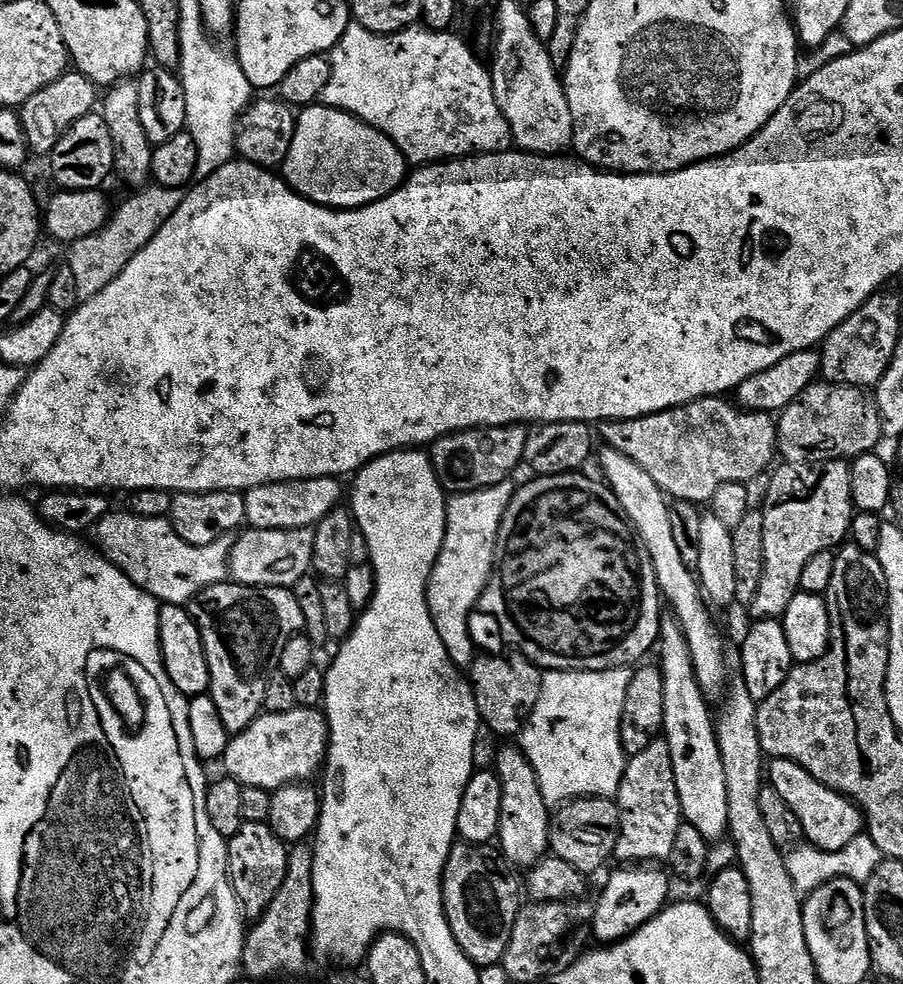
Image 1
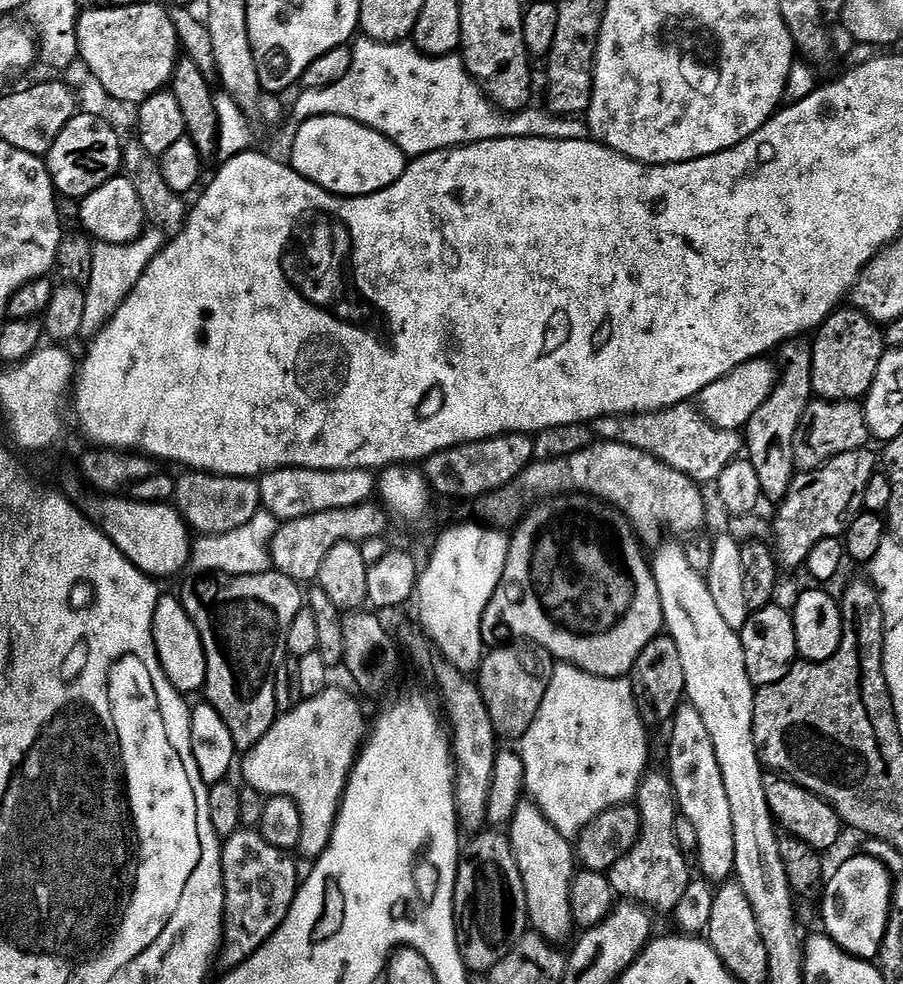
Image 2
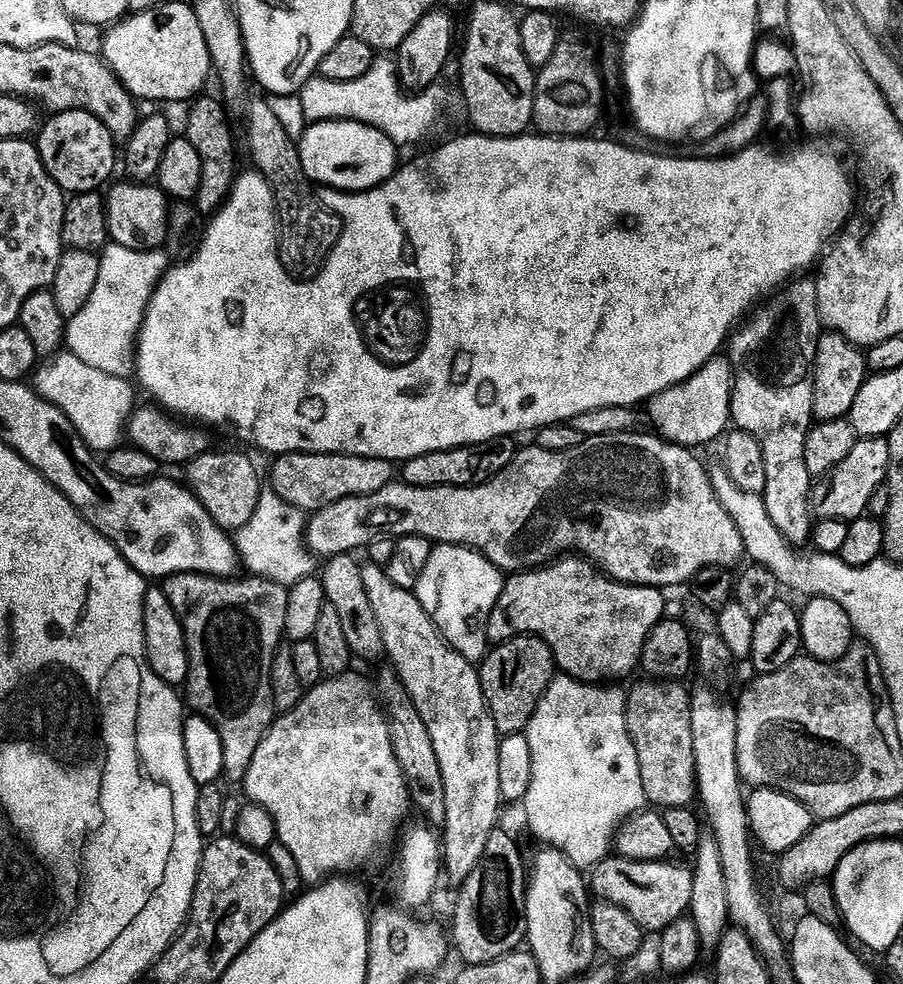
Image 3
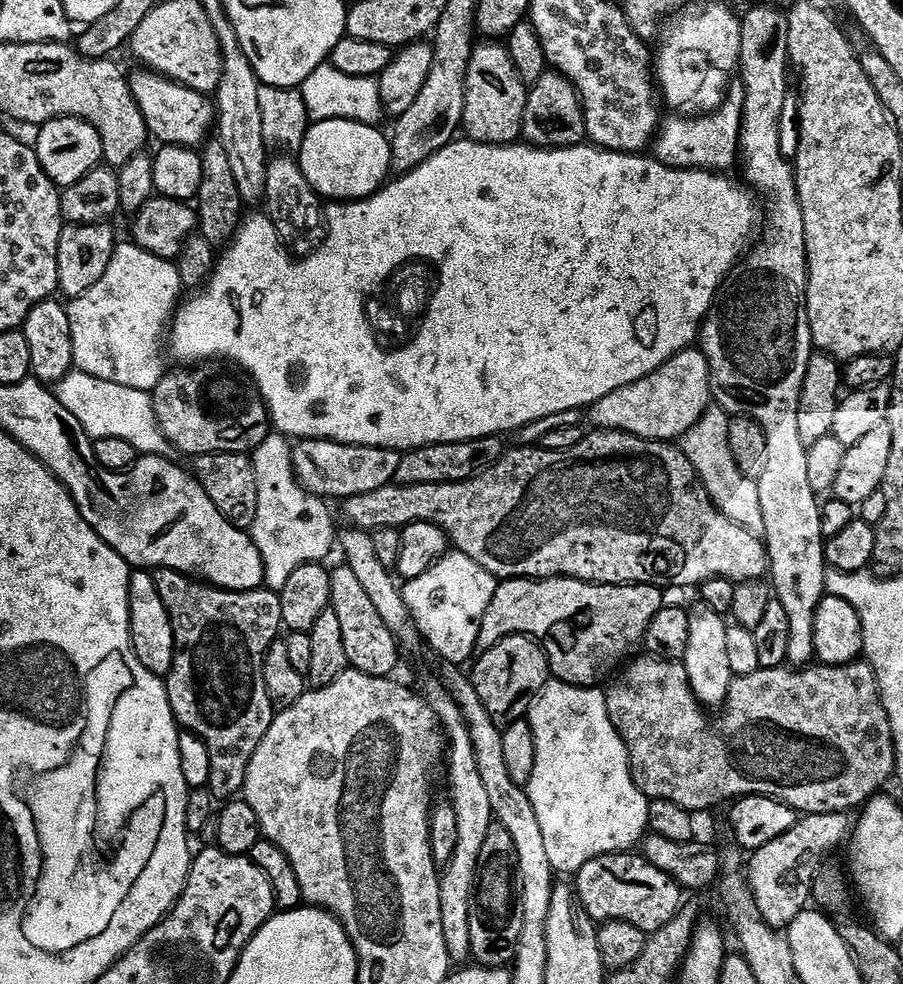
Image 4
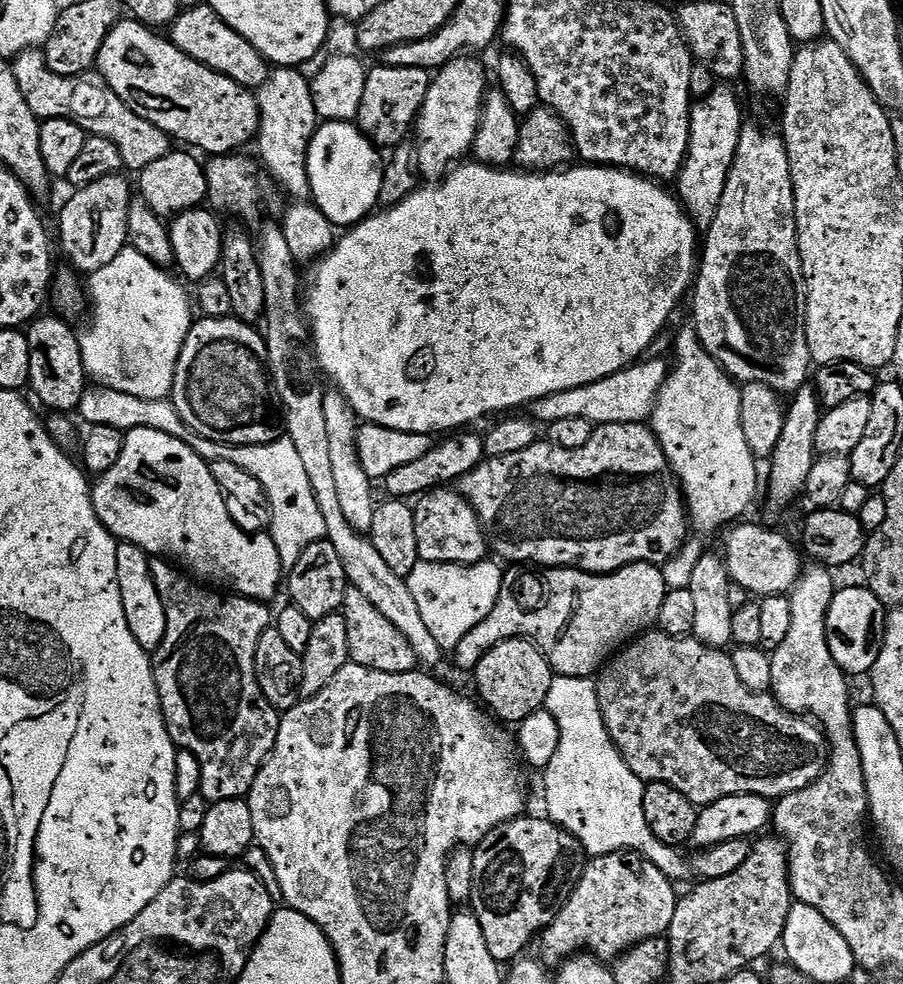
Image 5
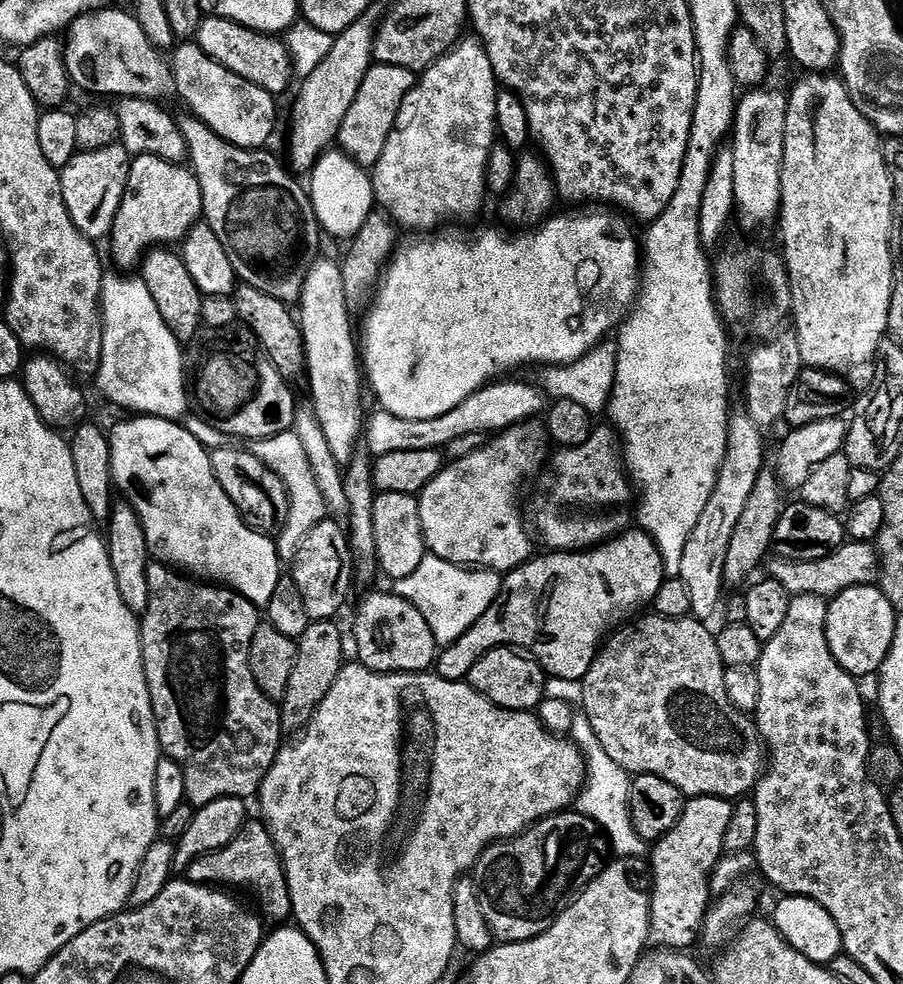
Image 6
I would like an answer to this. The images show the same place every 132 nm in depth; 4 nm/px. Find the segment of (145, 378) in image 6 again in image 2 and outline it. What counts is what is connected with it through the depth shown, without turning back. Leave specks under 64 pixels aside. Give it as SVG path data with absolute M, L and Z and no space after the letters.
M148 226L144 233L129 244L97 243L92 249L92 273L86 285L86 318L82 318L84 332L95 334L108 323L108 319L118 310L125 298L134 290L138 278L144 276L146 266L162 251L166 237L162 230Z

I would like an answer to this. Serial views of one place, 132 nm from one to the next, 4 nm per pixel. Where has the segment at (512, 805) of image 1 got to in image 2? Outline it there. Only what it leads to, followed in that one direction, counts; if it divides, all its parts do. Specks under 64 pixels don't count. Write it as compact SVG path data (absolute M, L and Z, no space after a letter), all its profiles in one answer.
M521 799L520 804L512 814L510 823L506 828L506 835L512 843L512 853L518 862L518 870L522 878L522 886L526 894L526 906L528 907L528 923L550 944L563 945L563 940L571 941L574 936L574 925L572 923L572 911L570 910L570 900L568 891L572 885L574 875L574 848L569 837L563 836L560 831L552 825L542 814L539 806L532 803L531 799Z

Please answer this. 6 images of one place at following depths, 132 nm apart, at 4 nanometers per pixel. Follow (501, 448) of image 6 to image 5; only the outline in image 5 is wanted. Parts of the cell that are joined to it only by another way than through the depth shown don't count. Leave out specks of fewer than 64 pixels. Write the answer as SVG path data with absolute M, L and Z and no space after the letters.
M433 490L417 499L414 504L417 544L420 560L429 564L478 564L490 552L490 540L484 537L485 525L477 516L471 504L456 490Z

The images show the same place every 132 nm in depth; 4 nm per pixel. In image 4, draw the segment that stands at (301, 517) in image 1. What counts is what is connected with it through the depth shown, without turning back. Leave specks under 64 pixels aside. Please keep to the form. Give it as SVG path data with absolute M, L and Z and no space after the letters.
M302 440L292 452L292 468L300 484L316 496L329 496L343 502L349 496L370 494L393 483L401 453L395 448L371 448L350 446L333 440Z

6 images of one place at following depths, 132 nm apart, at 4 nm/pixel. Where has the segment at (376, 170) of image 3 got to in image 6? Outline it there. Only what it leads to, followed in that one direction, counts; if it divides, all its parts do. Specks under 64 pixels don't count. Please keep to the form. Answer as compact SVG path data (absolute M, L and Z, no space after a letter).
M328 150L316 161L310 177L315 223L319 227L321 224L330 235L346 240L345 242L351 241L359 234L368 216L374 211L376 193L372 190L371 175L343 151Z

